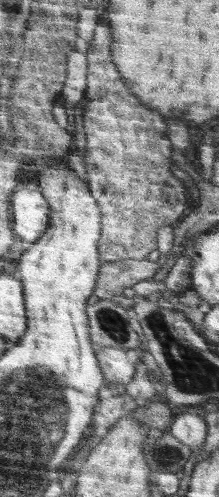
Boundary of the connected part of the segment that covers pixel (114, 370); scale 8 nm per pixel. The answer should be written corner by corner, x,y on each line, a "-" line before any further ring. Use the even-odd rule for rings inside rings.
97,346
97,352
106,379
110,383
133,383
133,379
137,377
137,364
129,359
129,351

